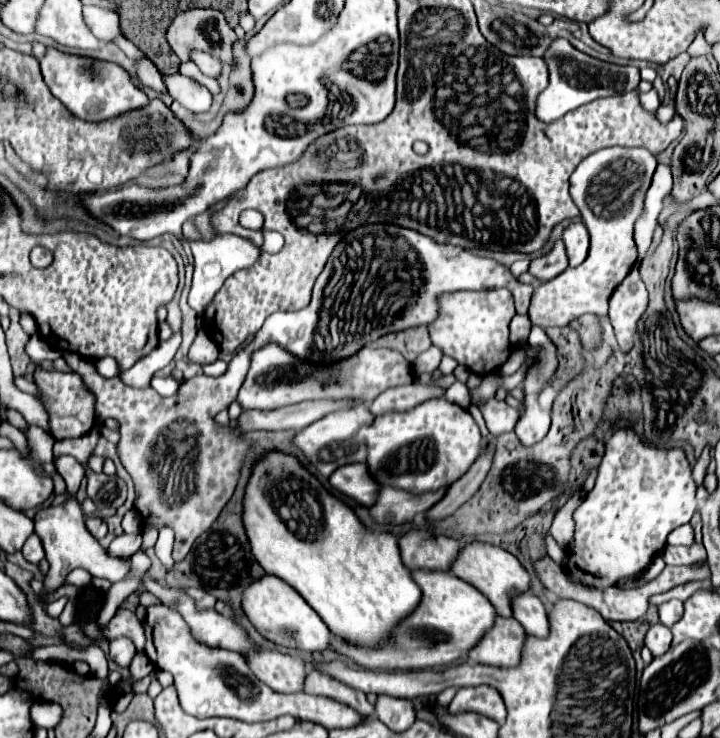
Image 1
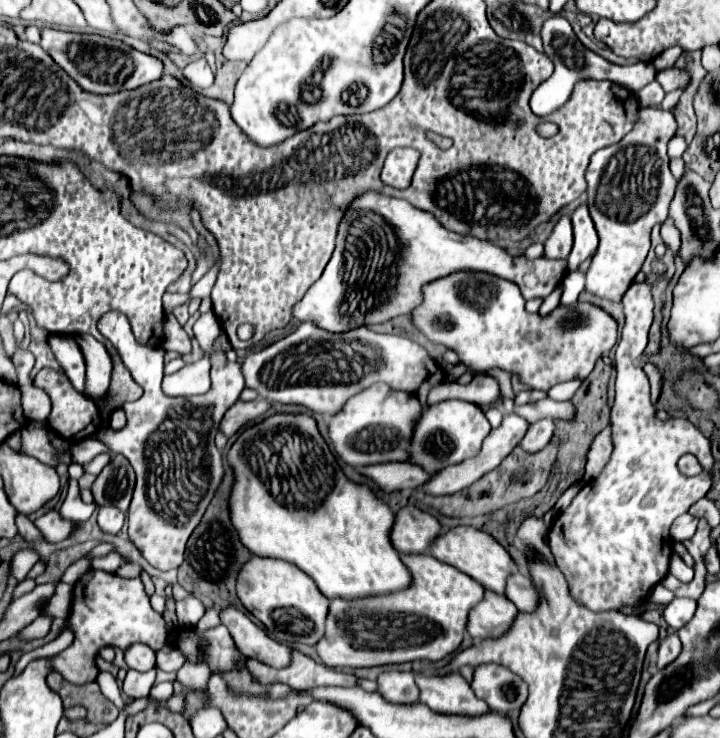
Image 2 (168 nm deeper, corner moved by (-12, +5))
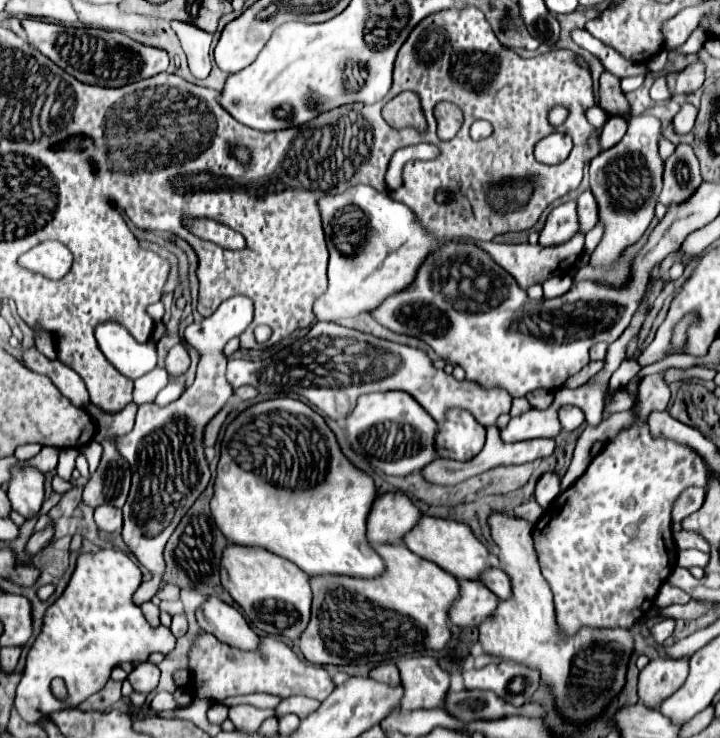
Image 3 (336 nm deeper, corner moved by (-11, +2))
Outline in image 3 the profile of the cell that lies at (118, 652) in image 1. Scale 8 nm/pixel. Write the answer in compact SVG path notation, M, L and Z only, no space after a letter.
M149 661L137 663L133 673L129 675L129 683L133 685L133 691L143 693L143 695L155 691L155 687L159 683L159 669L157 669L157 665L153 665Z

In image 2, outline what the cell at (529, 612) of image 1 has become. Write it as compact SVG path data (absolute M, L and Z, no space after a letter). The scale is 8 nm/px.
M518 572L508 578L506 598L512 600L520 612L534 612L540 604L540 594L532 584L532 580Z

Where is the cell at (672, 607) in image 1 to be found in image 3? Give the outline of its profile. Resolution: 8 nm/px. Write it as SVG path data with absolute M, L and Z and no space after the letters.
M663 619L663 621L659 621L657 625L653 625L651 627L651 641L653 643L663 643L671 633L673 633L673 619Z

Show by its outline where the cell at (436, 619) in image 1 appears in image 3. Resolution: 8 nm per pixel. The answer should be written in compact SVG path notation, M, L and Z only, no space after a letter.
M383 543L373 549L385 563L385 571L379 577L309 577L313 591L311 623L299 637L299 649L309 663L351 665L395 661L427 649L441 651L449 643L447 611L459 595L457 579L407 547Z

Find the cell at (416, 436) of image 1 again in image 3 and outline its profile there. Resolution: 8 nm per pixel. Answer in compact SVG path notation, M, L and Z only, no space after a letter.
M449 411L447 419L439 425L435 439L437 457L455 461L473 459L485 445L485 427L475 423L465 411Z

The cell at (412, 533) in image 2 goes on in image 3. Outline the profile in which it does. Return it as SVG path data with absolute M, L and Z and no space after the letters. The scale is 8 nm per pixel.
M379 493L367 515L367 539L371 545L401 543L401 537L417 525L421 511L403 493Z

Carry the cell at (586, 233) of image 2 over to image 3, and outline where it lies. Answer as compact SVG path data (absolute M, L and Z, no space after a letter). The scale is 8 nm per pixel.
M589 189L577 197L577 213L579 213L579 223L581 223L579 231L583 231L583 233L593 229L595 223L599 221L599 207Z

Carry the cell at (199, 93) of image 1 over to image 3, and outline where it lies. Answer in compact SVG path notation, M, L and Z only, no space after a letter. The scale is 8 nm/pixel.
M173 21L171 29L177 33L181 47L187 55L189 69L197 79L205 79L211 71L211 59L209 59L209 47L211 47L211 33L195 27L193 23L185 21Z

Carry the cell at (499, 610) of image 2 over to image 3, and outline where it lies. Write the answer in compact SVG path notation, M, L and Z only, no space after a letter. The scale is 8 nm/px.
M457 579L459 581L459 597L449 609L449 619L457 627L477 627L481 619L487 619L491 611L497 607L499 599L495 593L487 591L481 581Z

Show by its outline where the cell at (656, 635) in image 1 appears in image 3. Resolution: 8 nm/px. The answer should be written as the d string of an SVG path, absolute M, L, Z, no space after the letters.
M655 659L639 673L639 701L655 709L667 697L671 697L687 679L689 663L685 659Z

